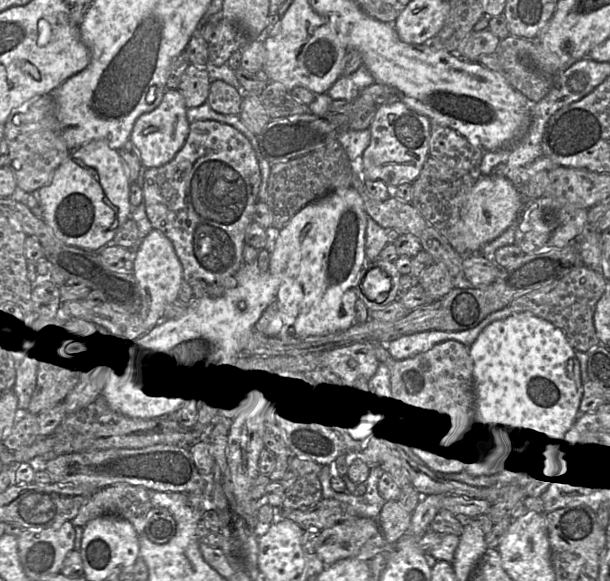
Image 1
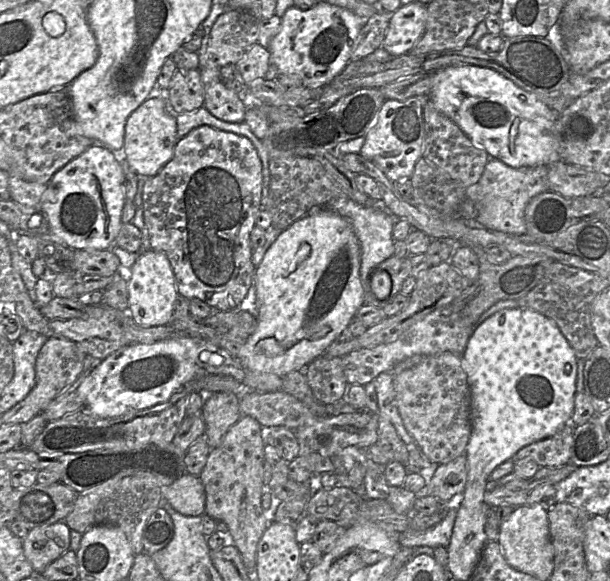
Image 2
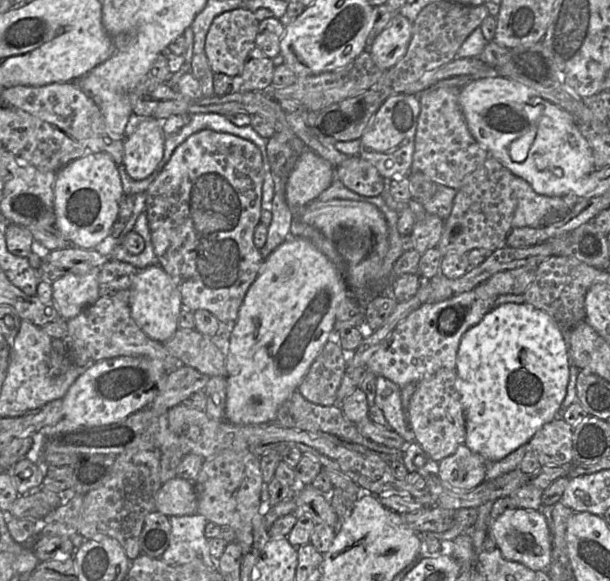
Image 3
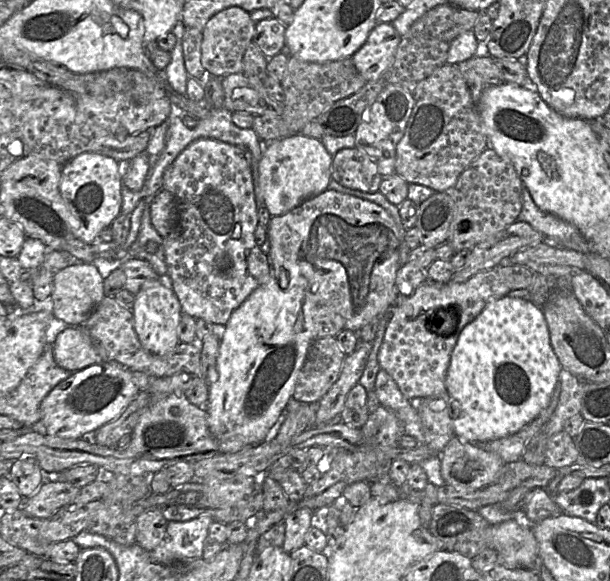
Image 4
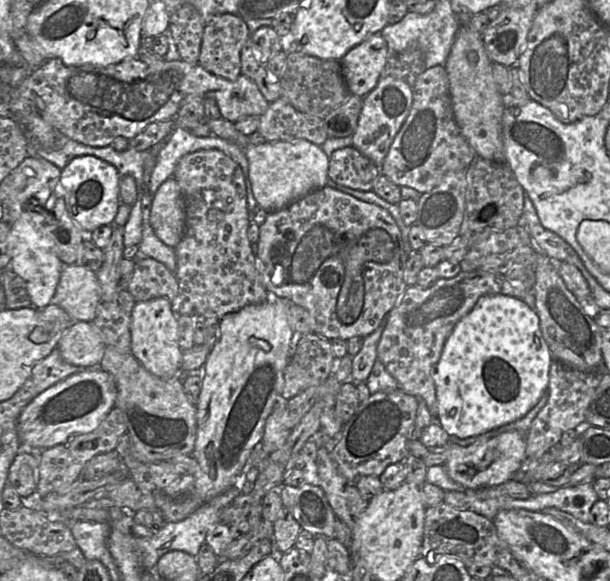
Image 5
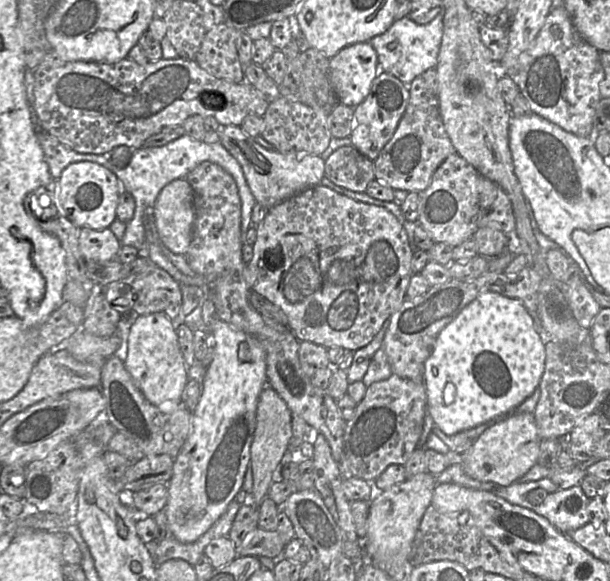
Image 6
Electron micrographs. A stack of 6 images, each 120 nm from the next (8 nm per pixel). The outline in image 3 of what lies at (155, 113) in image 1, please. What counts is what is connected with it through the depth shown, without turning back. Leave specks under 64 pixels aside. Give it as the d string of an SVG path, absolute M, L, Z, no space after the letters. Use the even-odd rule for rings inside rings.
M143 120L124 140L123 165L127 174L136 181L144 180L158 167L164 154L162 121Z

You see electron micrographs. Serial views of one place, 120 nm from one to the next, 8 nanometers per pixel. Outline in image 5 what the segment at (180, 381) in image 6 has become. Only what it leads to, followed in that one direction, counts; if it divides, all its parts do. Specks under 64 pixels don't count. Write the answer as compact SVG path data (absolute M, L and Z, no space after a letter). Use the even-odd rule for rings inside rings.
M165 298L135 302L130 317L130 353L155 376L161 378L178 376L181 372L183 352L178 344L178 319L172 310L172 303Z

